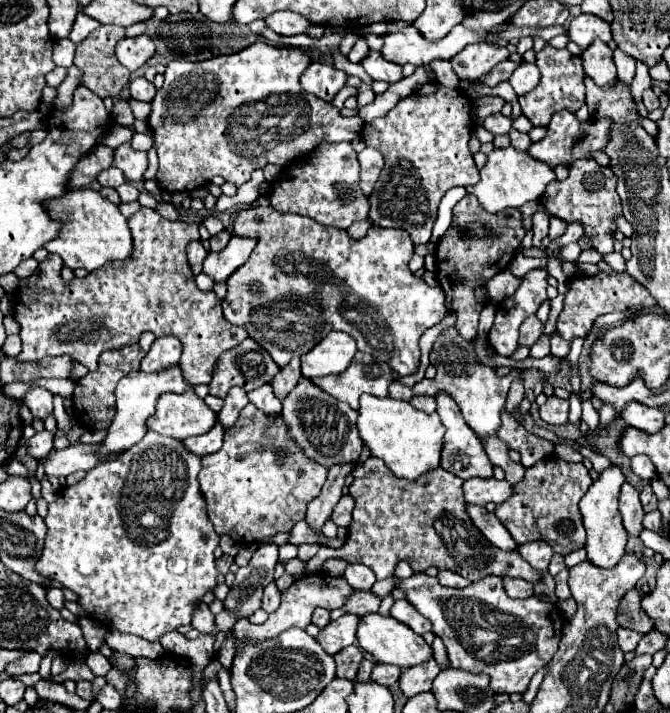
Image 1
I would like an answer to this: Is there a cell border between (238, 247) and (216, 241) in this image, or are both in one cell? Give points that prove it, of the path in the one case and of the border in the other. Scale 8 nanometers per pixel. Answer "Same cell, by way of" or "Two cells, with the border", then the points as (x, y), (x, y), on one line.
Two cells, with the border (211, 251), (220, 252), (221, 250), (223, 250), (223, 248), (227, 246), (229, 240), (234, 235)

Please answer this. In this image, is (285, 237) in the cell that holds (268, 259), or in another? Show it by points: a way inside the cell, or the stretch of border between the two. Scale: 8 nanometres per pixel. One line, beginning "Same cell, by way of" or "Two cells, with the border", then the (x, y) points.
Same cell, by way of (277, 246)

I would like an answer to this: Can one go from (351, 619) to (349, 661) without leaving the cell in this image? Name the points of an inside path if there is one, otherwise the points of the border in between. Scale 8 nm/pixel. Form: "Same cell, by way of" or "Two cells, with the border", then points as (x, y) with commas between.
Two cells, with the border (334, 655), (337, 654), (337, 652), (343, 650), (343, 648), (346, 648), (347, 646), (355, 645)

